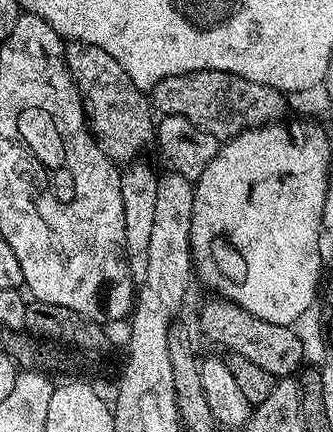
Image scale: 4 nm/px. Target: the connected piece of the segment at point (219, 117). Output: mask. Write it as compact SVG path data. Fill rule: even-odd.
M200 69L197 73L184 73L174 77L165 77L151 91L151 105L158 114L170 117L183 115L191 119L203 131L217 137L218 142L224 143L230 137L239 135L248 129L260 129L263 125L271 125L282 120L285 113L286 94L280 89L272 89L263 83L253 83L251 79L243 79L234 73L224 73L218 69Z

